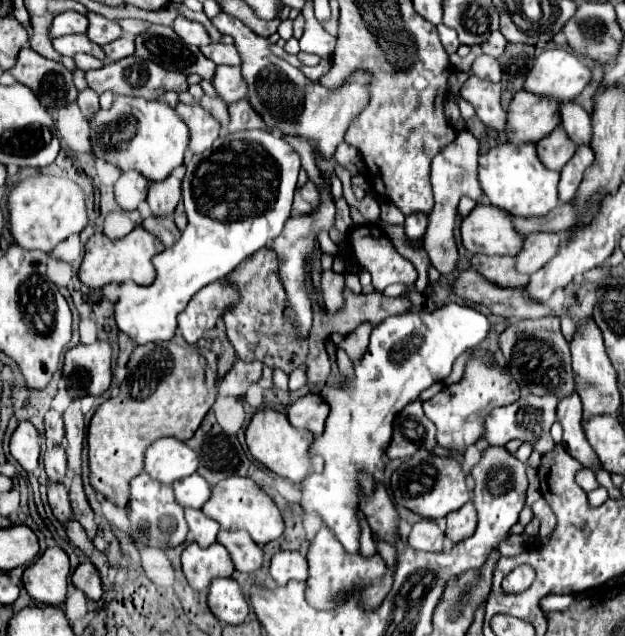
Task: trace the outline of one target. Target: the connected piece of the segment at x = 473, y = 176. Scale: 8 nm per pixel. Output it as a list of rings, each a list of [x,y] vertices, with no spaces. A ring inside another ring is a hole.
[[[457,132],[455,142],[445,146],[435,158],[431,166],[431,186],[435,196],[435,206],[429,214],[429,226],[427,236],[423,236],[423,246],[429,254],[431,264],[441,272],[449,274],[457,270],[459,264],[459,252],[455,242],[455,218],[457,218],[457,204],[461,196],[468,196],[478,202],[483,195],[483,190],[477,180],[477,166],[479,166],[479,140],[469,132]]]

